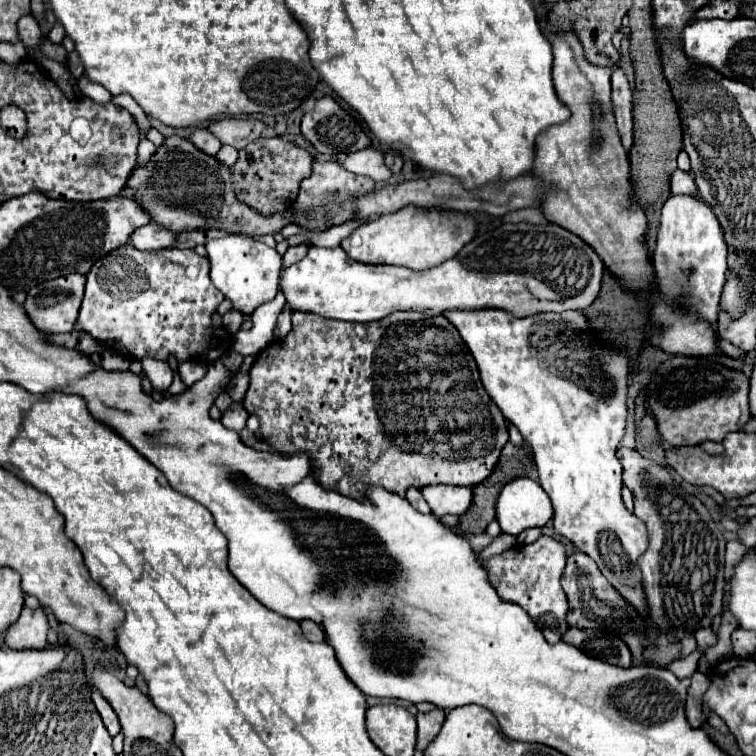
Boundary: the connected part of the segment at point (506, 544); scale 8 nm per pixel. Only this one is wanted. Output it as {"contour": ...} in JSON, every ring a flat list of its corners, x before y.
{"contour":[[500,534,482,554,480,554,480,560,488,558,488,556,494,556,494,554,502,554,504,550,516,546,516,538,514,536,506,536,506,534]]}

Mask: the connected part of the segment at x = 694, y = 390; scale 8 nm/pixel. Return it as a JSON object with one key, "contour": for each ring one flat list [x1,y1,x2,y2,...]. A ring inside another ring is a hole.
{"contour":[[670,356,666,362,662,362,654,372,650,382,644,388,644,404,652,412,658,436,662,442,668,442,672,446,694,446,702,444,706,440,722,442,728,432,740,430,748,418,748,378,742,372,730,370,710,358,686,358,686,356]]}

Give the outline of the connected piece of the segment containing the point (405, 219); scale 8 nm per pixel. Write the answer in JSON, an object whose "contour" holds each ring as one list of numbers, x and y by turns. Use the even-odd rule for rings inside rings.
{"contour":[[404,206,394,214,372,218,368,224,356,228,348,238,340,242,348,258,366,264,394,264,412,270,426,270,440,262,454,258,478,232,478,226,470,222,468,214,446,212,438,208]]}

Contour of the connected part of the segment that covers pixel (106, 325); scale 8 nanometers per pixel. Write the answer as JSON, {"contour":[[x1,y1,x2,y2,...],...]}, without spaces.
{"contour":[[126,244,112,254,104,256,86,276,86,294,76,320,78,332,88,332,92,338,106,346,114,346,118,354,128,358,156,358,168,360,174,356,178,362,186,362,204,354,214,338,212,312,224,300,224,294,210,280,210,262,206,256,198,256,194,250,156,250,144,252]]}

